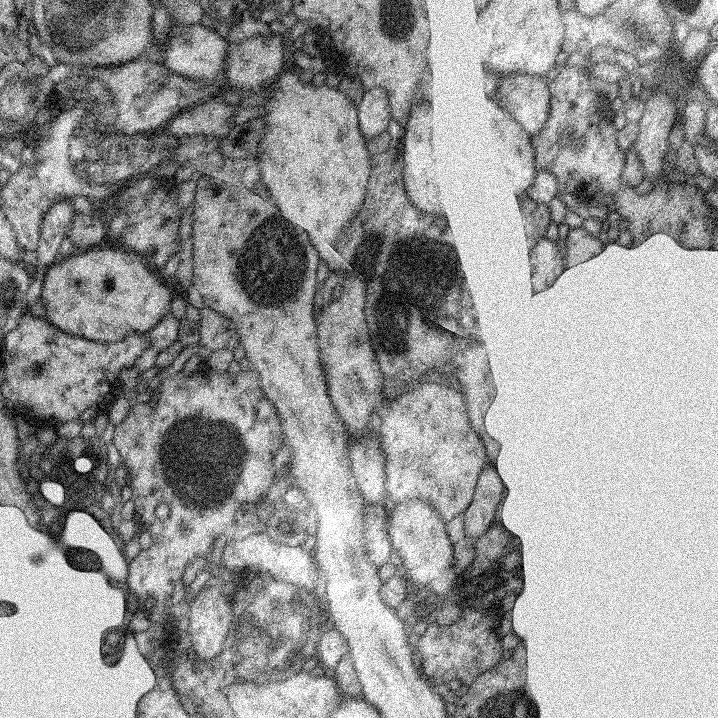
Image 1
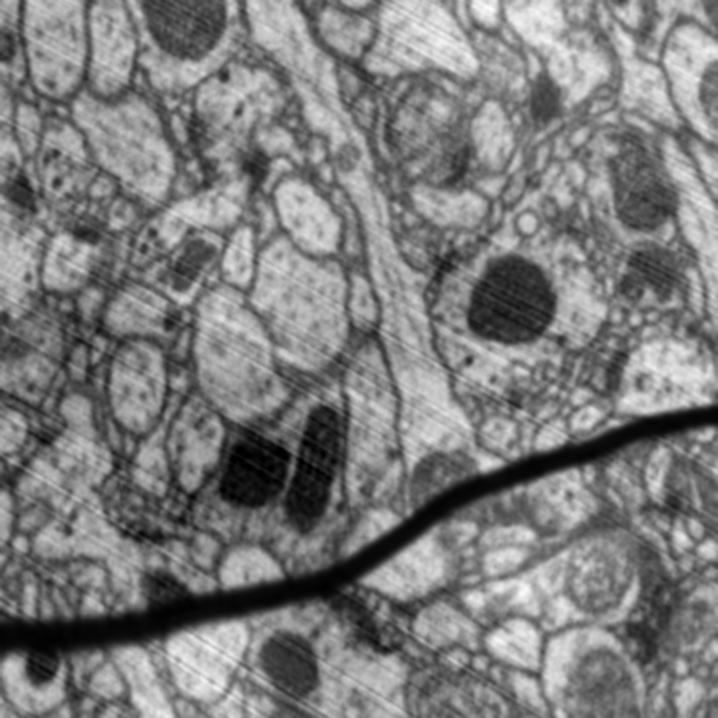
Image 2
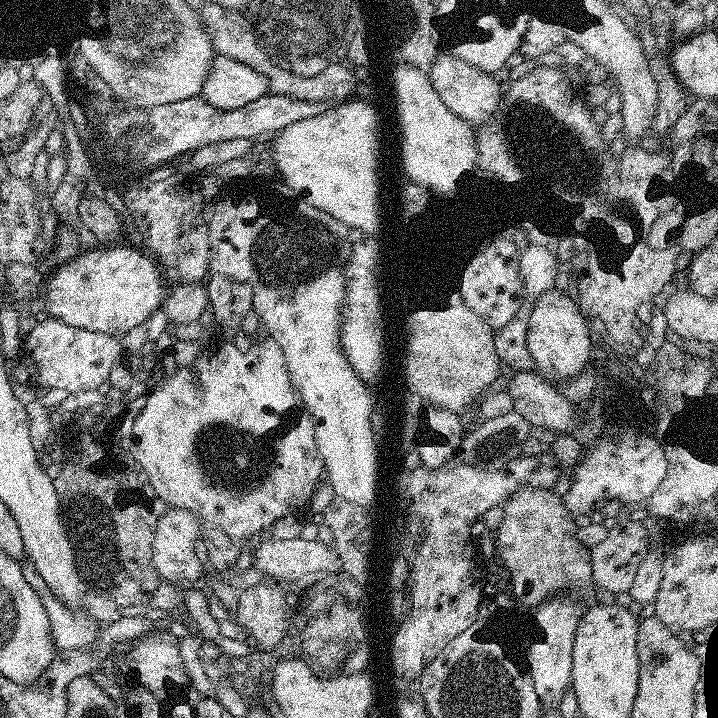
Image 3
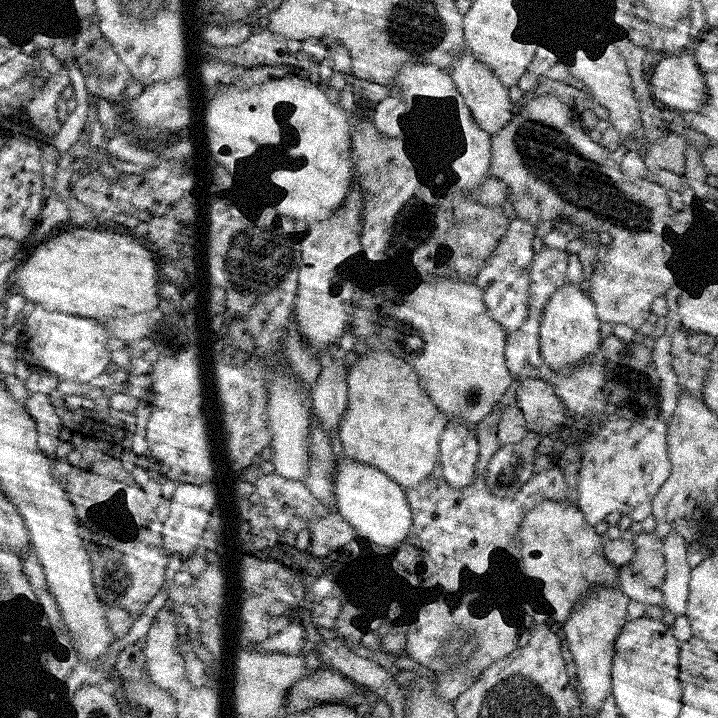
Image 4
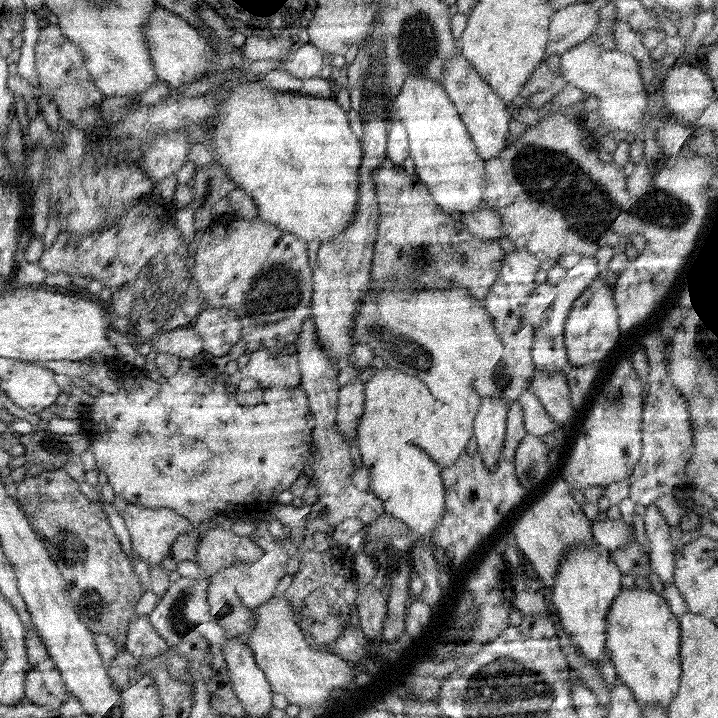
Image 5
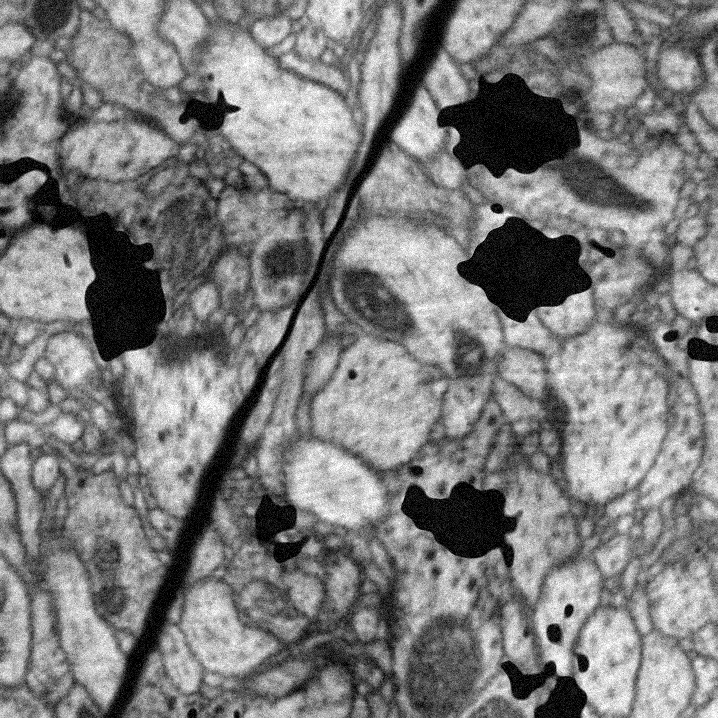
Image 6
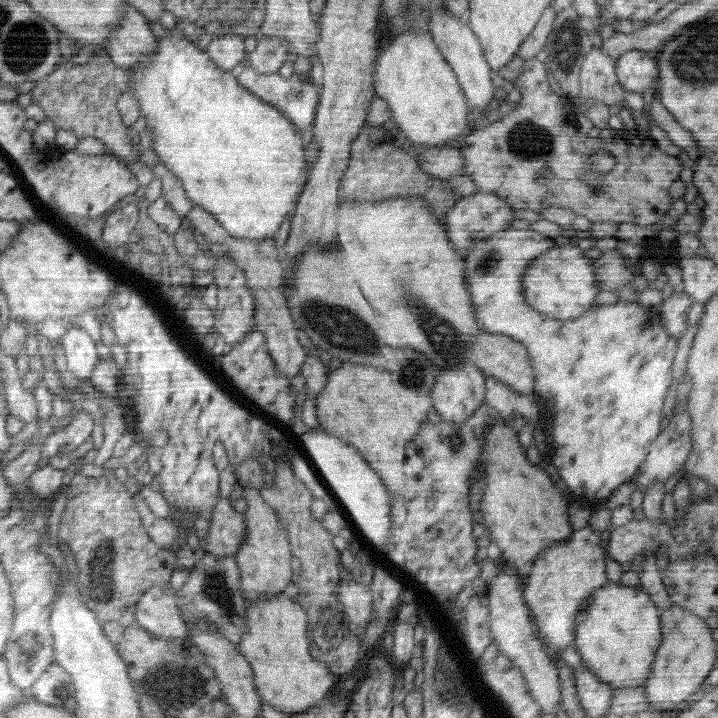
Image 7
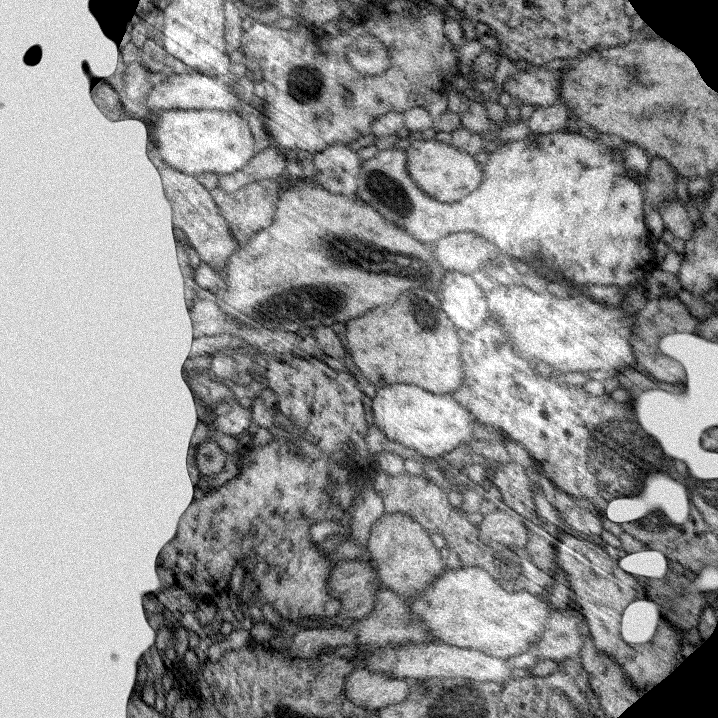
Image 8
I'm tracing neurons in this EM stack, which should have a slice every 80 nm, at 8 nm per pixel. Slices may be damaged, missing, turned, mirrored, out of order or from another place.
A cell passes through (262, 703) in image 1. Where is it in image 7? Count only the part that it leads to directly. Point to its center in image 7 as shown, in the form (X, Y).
(279, 647)

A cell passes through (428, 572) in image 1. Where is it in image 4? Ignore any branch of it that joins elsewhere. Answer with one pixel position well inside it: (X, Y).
(373, 502)

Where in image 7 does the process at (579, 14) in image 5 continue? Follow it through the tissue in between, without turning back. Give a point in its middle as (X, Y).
(529, 50)

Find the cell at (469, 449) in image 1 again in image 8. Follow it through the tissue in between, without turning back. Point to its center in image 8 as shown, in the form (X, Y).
(415, 341)

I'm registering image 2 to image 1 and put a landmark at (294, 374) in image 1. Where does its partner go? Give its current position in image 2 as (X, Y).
(419, 387)

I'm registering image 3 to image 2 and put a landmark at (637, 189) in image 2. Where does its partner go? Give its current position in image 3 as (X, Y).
(93, 532)

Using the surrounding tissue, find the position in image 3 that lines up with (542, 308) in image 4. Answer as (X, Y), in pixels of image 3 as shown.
(523, 302)

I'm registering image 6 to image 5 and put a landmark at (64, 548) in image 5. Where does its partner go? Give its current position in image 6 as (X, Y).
(100, 548)

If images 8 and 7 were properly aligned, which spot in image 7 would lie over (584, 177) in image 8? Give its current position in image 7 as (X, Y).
(636, 384)

